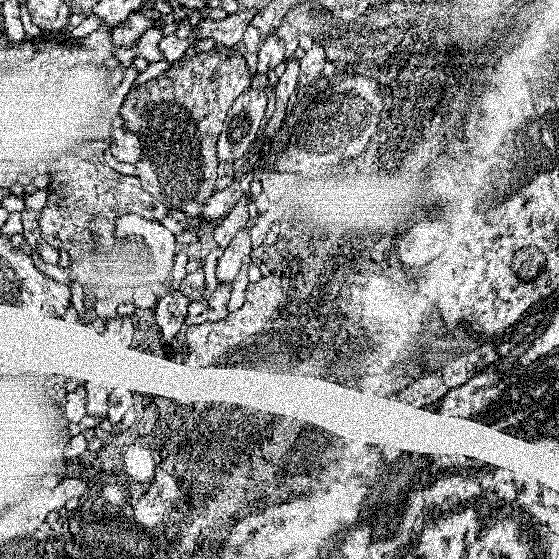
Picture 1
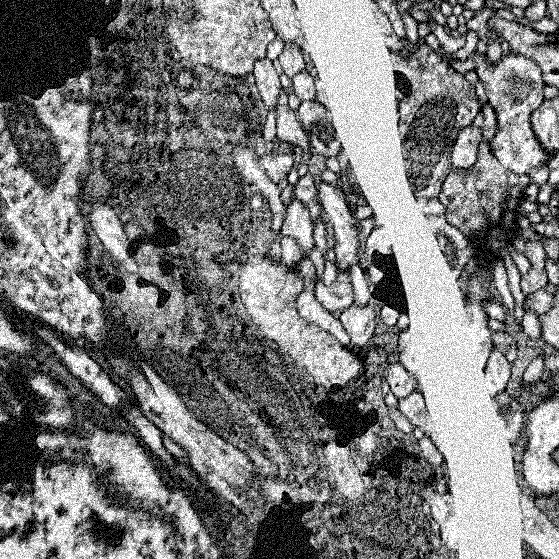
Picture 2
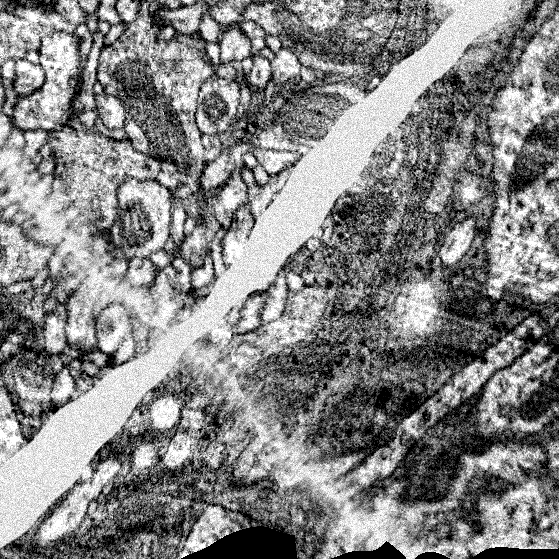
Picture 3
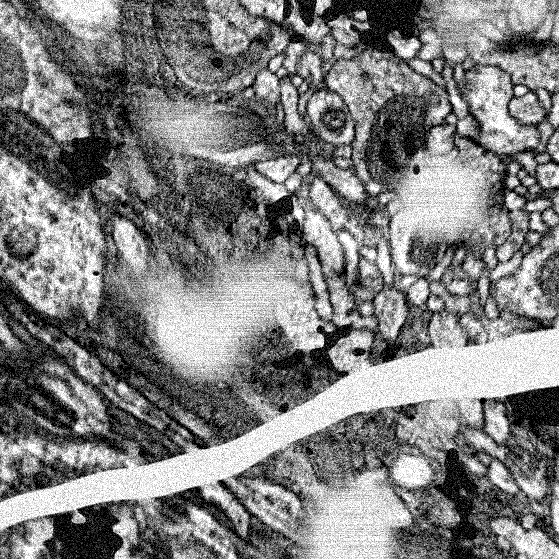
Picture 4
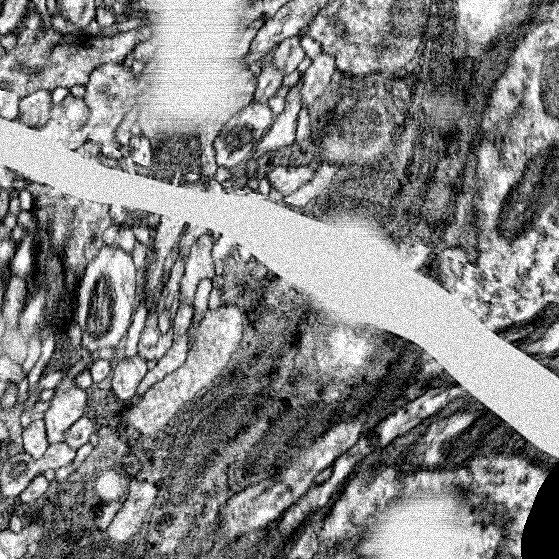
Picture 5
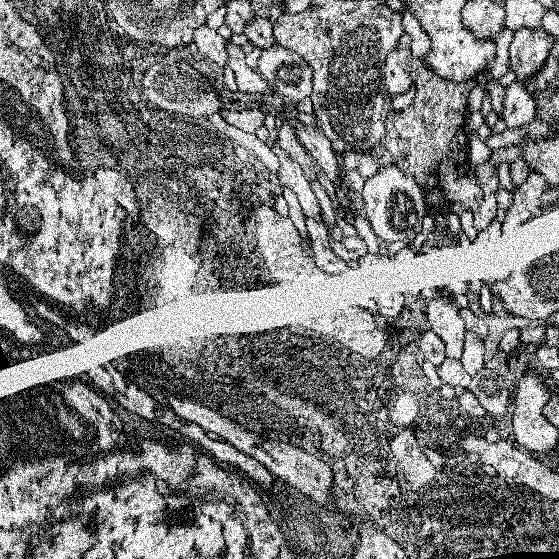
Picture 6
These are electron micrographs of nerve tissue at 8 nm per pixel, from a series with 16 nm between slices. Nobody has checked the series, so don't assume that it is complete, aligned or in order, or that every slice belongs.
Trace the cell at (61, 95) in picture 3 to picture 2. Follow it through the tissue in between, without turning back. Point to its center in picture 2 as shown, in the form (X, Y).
(514, 85)

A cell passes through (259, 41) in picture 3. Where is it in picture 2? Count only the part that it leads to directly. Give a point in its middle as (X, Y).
(291, 61)

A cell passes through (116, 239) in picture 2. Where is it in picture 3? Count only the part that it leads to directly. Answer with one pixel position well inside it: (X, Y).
(455, 245)

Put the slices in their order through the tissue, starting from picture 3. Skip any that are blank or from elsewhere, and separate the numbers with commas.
3, 1, 4, 6, 5, 2

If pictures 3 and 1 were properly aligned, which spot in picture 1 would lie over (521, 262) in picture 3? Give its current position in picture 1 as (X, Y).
(480, 286)

